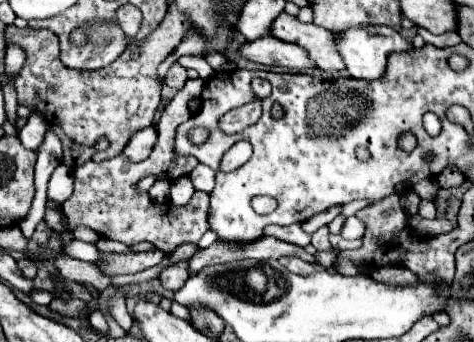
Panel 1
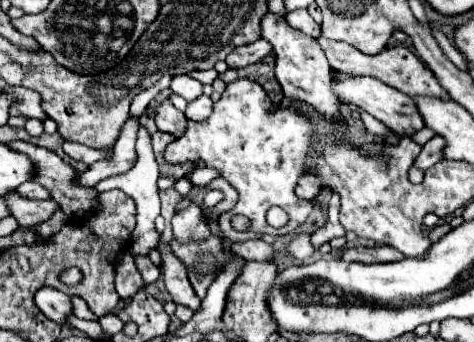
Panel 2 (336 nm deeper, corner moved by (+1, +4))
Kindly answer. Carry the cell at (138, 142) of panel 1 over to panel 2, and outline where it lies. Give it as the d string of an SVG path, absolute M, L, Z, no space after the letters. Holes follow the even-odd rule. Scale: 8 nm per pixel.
M166 100L156 110L156 126L160 132L170 132L178 138L186 130L186 116L180 110L176 110L170 100Z

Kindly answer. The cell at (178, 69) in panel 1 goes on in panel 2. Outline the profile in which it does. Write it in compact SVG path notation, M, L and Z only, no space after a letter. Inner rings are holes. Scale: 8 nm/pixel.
M174 76L170 90L174 94L182 96L186 102L192 102L202 94L202 84L198 80L194 80L192 76Z

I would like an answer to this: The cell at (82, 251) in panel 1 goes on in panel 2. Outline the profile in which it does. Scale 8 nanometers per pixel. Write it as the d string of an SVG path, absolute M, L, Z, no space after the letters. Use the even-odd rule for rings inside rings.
M134 256L134 264L138 268L138 272L142 274L142 278L148 282L148 284L154 284L160 276L160 268L148 258L148 256Z

